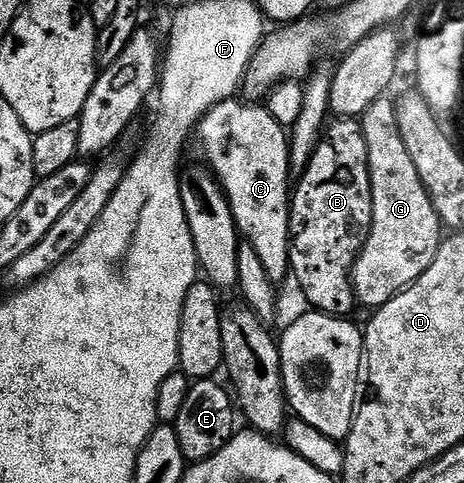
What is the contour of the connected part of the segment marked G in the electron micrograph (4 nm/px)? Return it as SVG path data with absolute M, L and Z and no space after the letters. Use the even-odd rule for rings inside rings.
M382 96L361 115L371 181L371 232L349 270L349 286L360 307L384 306L423 275L439 250L437 208L421 184L417 168L397 128L395 102Z

